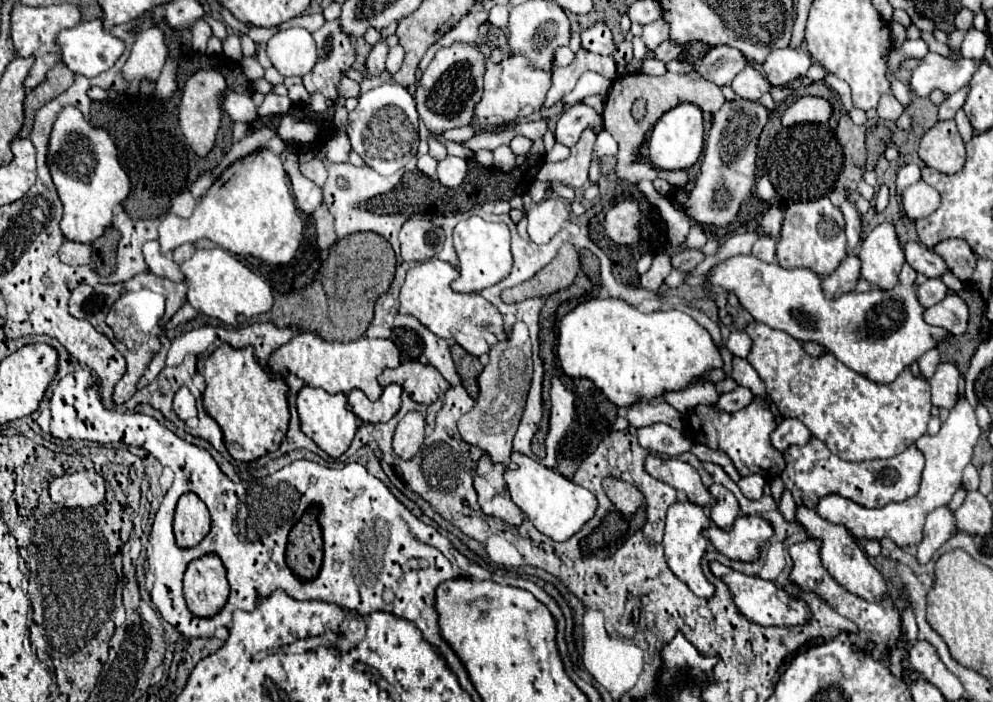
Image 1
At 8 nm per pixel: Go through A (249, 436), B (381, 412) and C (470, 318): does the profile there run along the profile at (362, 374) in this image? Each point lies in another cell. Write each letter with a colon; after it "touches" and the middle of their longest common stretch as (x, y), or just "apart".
A: touches (274, 374)
B: touches (366, 394)
C: apart

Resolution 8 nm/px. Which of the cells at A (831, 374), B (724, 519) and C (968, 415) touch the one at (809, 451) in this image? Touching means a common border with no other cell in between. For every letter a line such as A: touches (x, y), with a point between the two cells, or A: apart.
A: touches (861, 460)
B: apart
C: touches (887, 502)

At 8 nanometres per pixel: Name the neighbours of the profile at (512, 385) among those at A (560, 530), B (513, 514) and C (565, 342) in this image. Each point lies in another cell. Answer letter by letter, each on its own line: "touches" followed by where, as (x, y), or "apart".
A: touches (510, 459)
B: touches (494, 462)
C: apart

